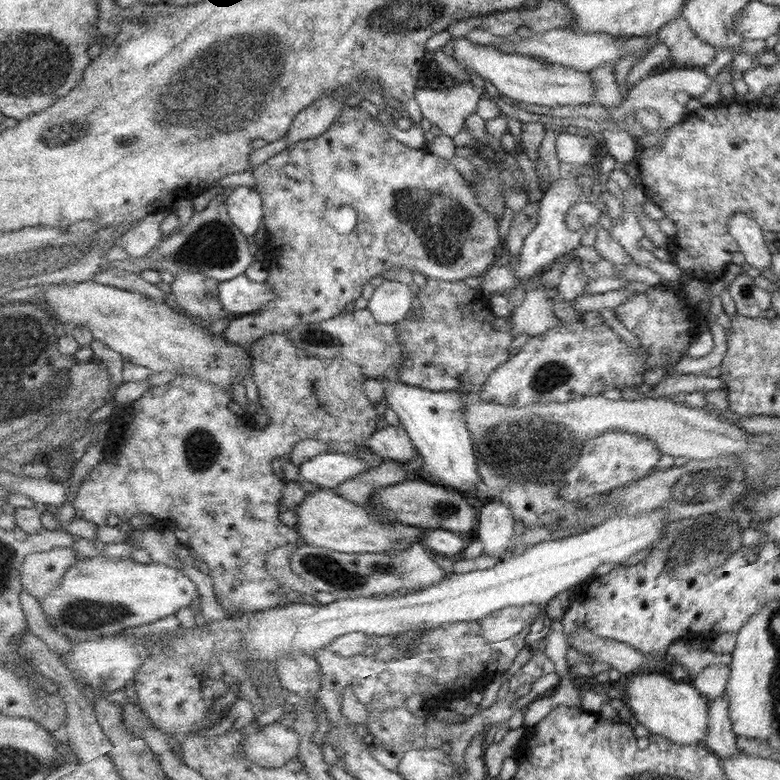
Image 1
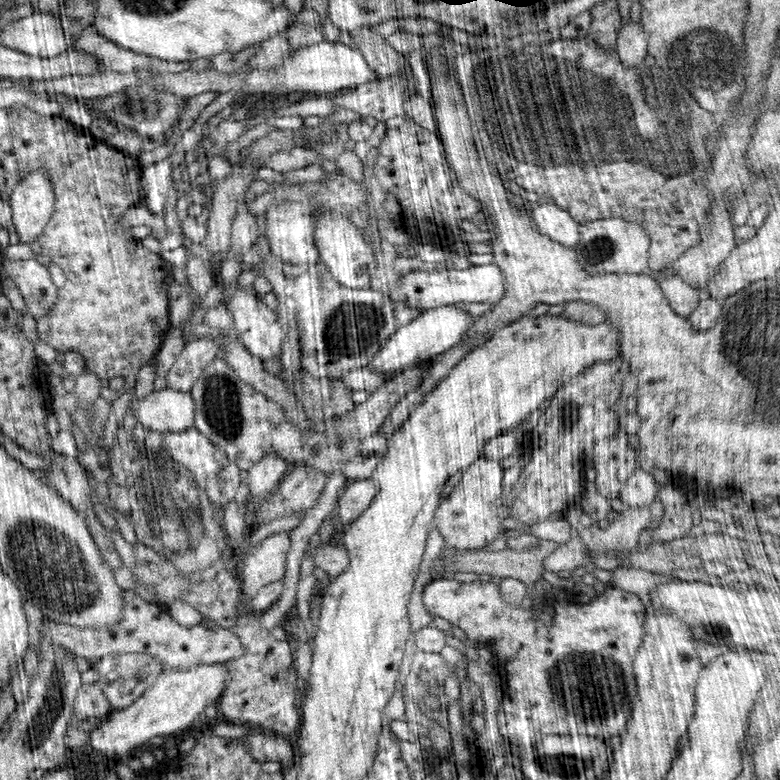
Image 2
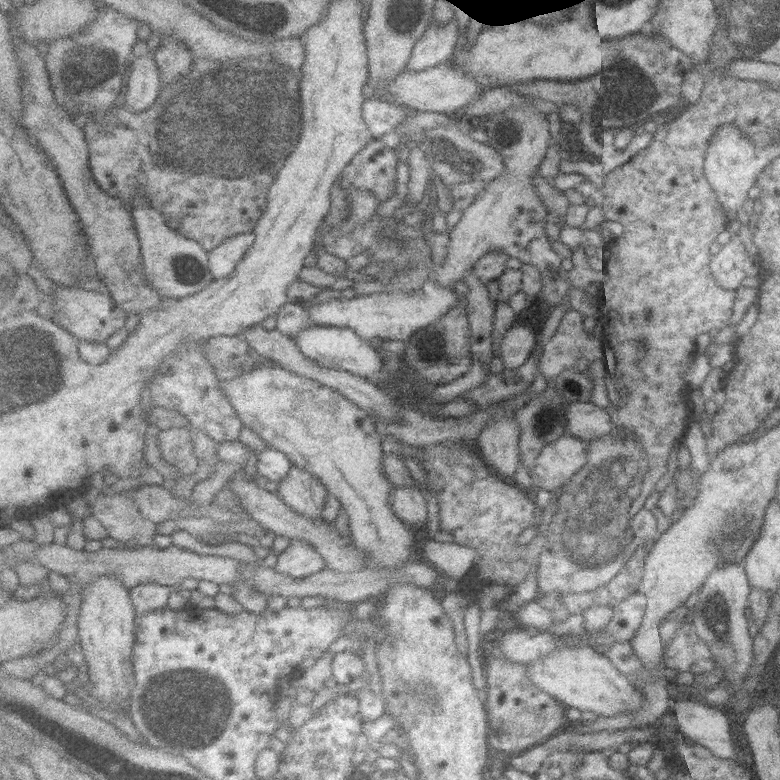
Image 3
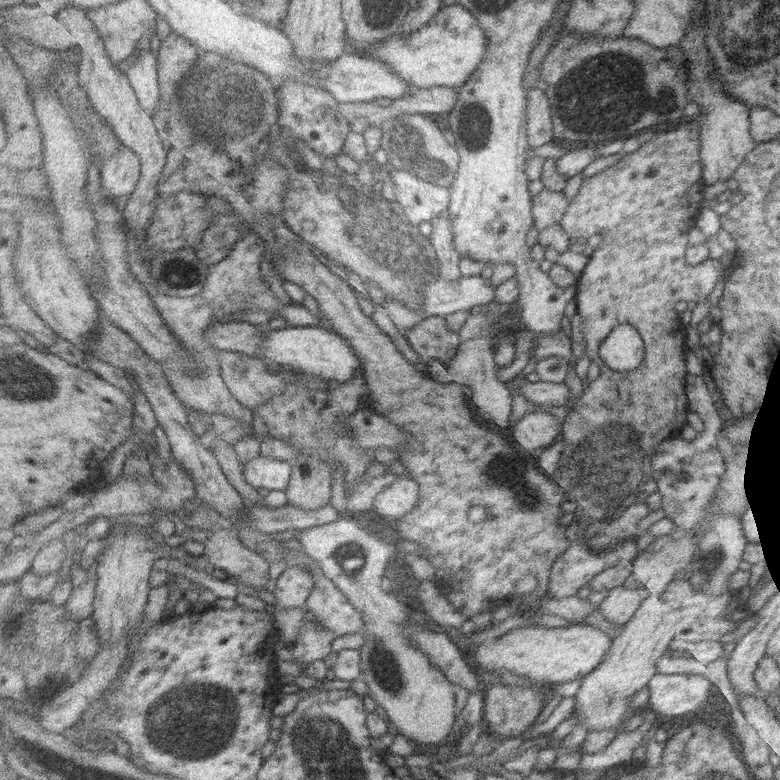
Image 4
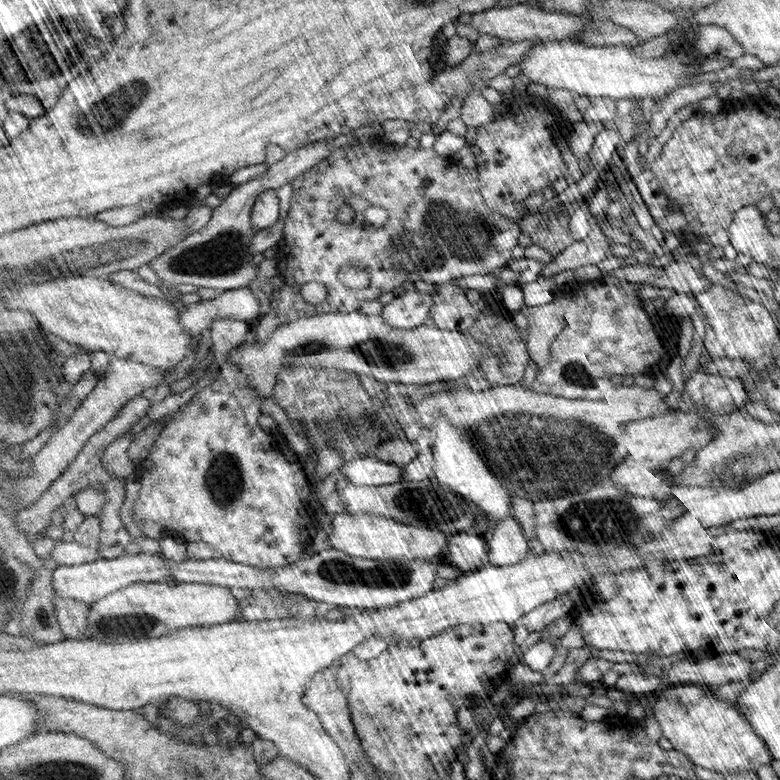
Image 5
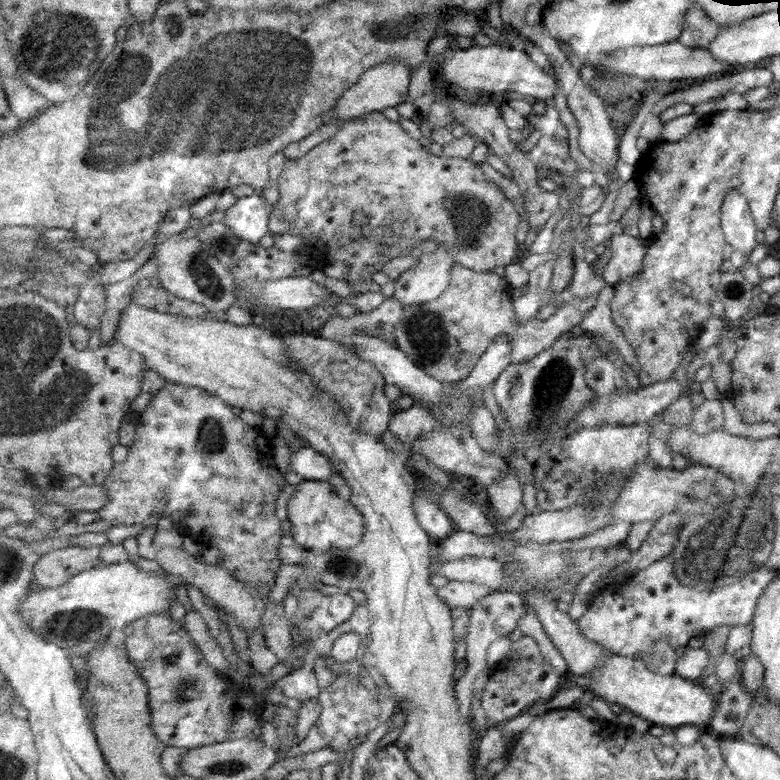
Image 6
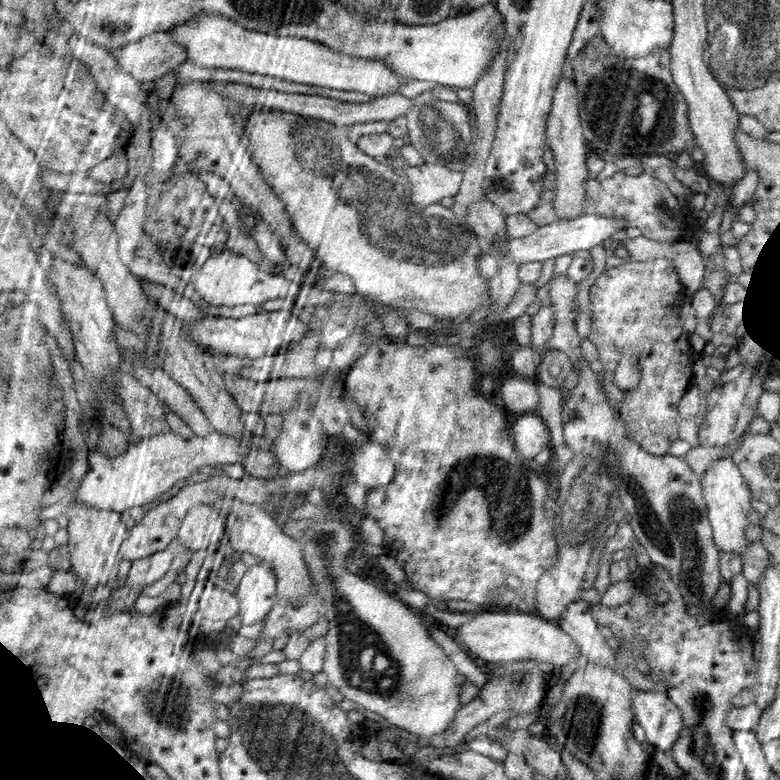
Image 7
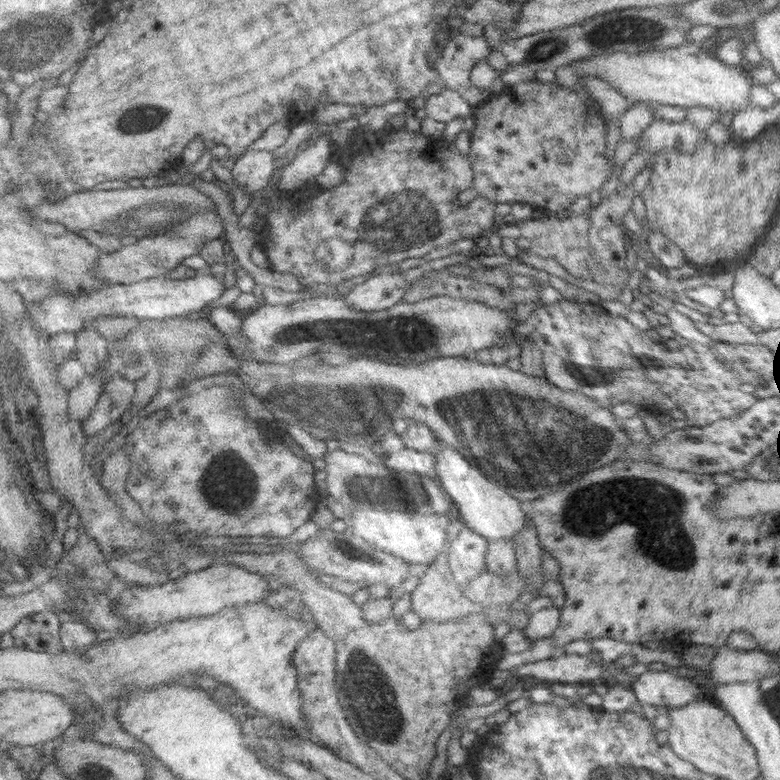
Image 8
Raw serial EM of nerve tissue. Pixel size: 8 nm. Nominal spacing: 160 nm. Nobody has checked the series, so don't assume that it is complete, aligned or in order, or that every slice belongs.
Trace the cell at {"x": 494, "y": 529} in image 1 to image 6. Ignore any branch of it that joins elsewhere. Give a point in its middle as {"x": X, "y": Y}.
{"x": 506, "y": 497}

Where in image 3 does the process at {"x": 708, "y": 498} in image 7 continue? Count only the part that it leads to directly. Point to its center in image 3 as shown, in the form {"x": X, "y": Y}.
{"x": 767, "y": 564}

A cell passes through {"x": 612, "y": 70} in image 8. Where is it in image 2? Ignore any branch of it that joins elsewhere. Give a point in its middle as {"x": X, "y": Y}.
{"x": 328, "y": 66}

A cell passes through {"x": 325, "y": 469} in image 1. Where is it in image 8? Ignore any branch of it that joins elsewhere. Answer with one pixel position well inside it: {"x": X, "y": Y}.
{"x": 407, "y": 461}

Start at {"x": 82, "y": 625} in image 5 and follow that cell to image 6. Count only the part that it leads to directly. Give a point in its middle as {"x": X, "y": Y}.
{"x": 54, "y": 570}

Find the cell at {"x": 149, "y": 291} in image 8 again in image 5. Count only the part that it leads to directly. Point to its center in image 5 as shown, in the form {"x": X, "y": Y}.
{"x": 240, "y": 305}

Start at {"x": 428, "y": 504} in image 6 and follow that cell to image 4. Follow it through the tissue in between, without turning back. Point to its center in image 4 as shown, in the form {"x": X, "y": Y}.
{"x": 398, "y": 501}

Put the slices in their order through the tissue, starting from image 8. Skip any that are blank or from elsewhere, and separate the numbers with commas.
8, 5, 1, 6, 2, 3, 4, 7

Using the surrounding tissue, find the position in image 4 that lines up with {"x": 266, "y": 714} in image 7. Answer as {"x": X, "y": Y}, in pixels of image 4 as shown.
{"x": 304, "y": 717}

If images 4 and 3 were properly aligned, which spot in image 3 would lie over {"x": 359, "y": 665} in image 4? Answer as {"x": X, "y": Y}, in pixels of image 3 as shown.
{"x": 353, "y": 666}

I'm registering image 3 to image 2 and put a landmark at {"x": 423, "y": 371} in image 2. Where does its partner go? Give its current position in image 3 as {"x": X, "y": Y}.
{"x": 367, "y": 395}

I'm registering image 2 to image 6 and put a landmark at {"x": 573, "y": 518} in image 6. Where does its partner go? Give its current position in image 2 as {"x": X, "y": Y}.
{"x": 199, "y": 529}

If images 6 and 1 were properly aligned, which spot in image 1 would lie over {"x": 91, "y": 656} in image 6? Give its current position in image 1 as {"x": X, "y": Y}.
{"x": 84, "y": 655}

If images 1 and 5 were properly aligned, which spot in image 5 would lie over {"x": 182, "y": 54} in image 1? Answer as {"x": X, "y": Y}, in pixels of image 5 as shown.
{"x": 208, "y": 56}

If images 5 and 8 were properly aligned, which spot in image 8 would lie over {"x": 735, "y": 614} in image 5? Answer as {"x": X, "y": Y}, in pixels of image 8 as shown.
{"x": 736, "y": 594}

